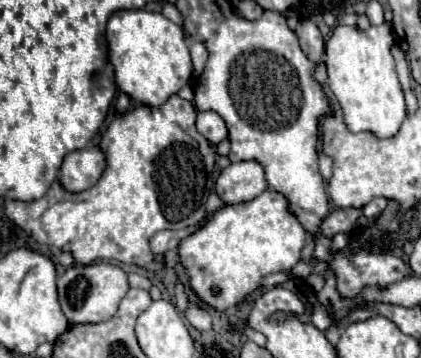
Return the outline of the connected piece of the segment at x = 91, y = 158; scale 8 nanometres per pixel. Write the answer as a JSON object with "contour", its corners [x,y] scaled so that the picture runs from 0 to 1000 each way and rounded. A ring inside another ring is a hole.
{"contour":[[[230,408],[164,425],[140,475],[140,514],[159,536],[197,536],[216,525],[249,475],[249,436]]]}

